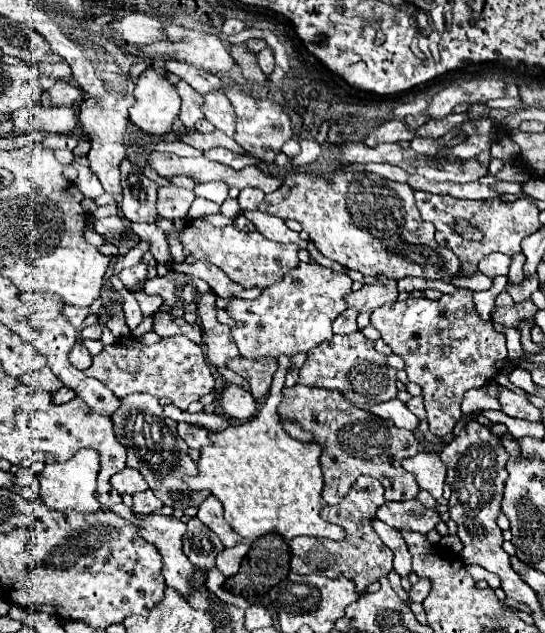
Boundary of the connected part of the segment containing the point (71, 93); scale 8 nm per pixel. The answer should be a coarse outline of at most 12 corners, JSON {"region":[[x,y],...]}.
{"region":[[67,81],[49,89],[51,105],[73,107],[89,99],[85,91]]}

